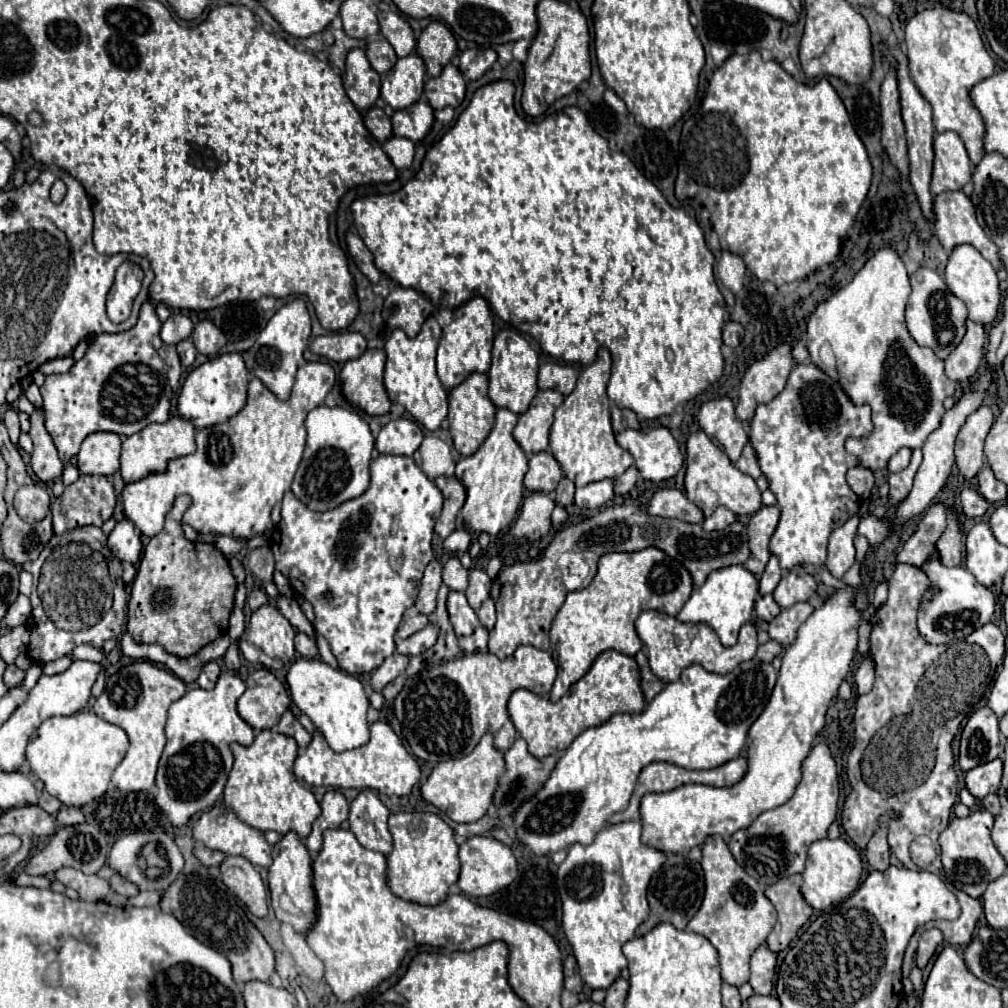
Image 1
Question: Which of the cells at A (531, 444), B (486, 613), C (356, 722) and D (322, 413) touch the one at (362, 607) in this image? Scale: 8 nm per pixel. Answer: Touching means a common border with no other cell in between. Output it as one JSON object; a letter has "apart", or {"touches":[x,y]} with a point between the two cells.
{"A":"apart","B":"apart","C":{"touches":[348,672]},"D":{"touches":[343,501]}}

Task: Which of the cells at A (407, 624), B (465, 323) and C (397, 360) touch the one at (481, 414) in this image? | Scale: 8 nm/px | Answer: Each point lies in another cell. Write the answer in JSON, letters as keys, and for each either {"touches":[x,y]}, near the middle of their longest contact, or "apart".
{"A":"apart","B":{"touches":[466,376]},"C":{"touches":[447,403]}}

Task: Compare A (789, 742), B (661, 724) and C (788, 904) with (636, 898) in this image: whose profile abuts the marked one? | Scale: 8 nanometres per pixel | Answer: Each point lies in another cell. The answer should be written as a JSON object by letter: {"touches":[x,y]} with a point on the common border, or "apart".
{"A":{"touches":[647,843]},"B":{"touches":[589,843]},"C":"apart"}

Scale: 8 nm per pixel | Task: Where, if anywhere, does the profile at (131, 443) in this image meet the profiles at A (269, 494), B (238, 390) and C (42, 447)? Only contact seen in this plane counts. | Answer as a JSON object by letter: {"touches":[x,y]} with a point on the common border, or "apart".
{"A":{"touches":[167,463]},"B":{"touches":[188,421]},"C":"apart"}

